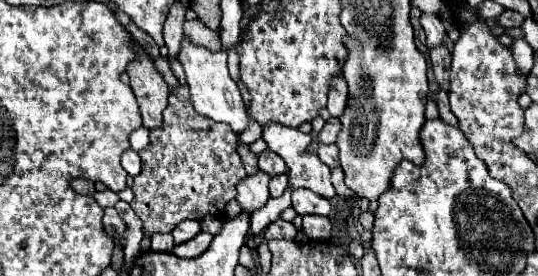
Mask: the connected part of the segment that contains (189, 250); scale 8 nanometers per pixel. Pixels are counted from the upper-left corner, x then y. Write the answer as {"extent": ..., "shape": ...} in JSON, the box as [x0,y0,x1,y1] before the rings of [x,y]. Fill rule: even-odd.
{"extent":[173,233,213,257],"shape":[[[199,233],[197,237],[193,237],[191,241],[187,241],[187,243],[181,243],[181,245],[175,245],[175,249],[173,249],[173,253],[177,255],[177,257],[197,257],[197,255],[201,255],[209,245],[211,245],[211,241],[213,241],[213,235],[209,235],[209,233]]]}

